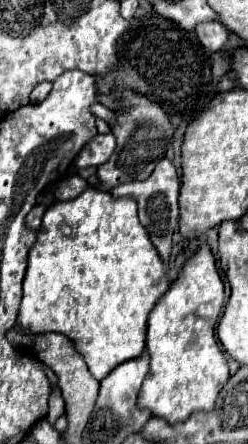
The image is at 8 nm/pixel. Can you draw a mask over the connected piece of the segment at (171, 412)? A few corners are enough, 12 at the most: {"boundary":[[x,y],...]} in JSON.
{"boundary":[[210,247],[148,315],[140,409],[174,425],[230,377]]}

